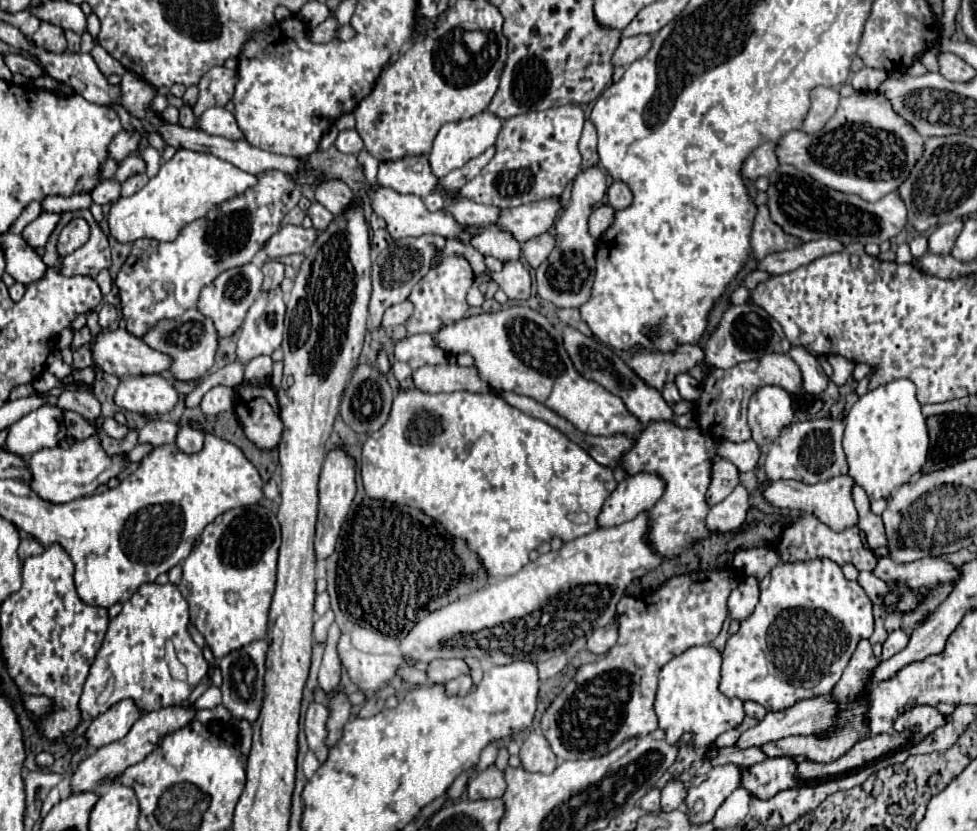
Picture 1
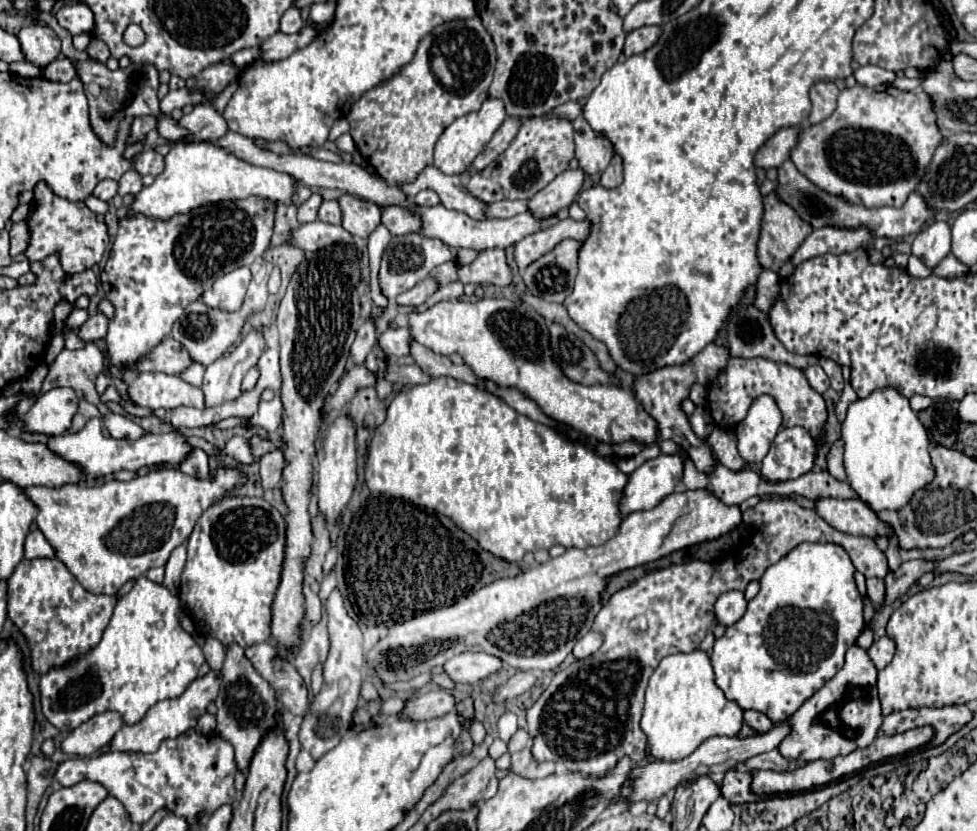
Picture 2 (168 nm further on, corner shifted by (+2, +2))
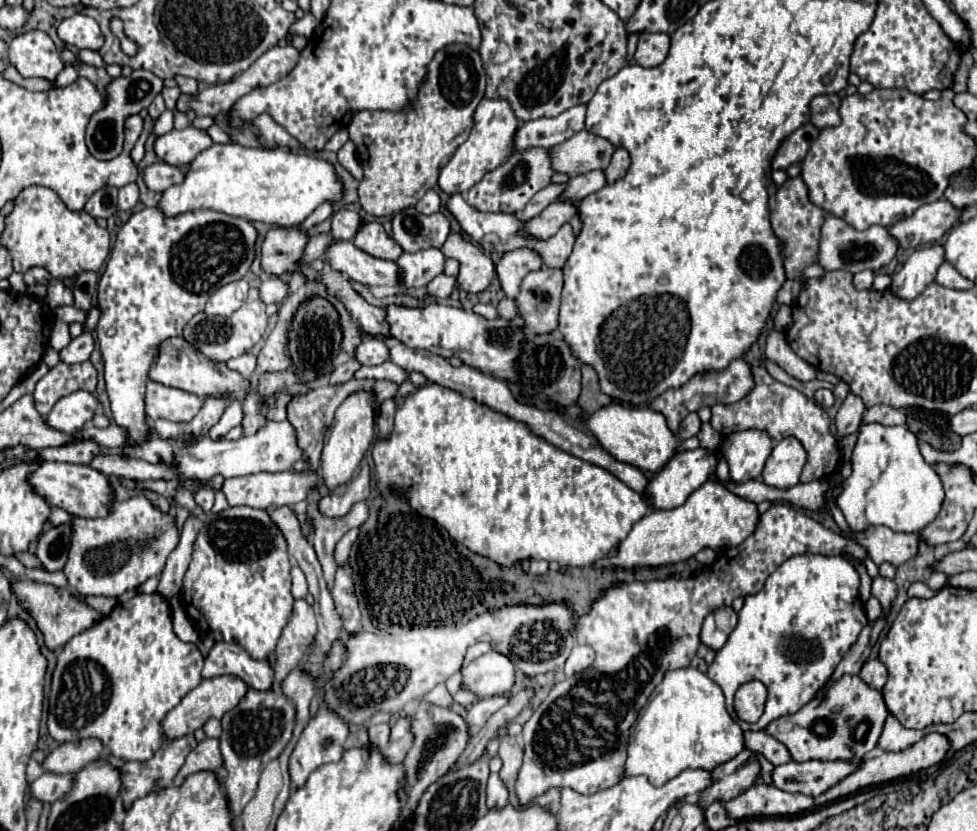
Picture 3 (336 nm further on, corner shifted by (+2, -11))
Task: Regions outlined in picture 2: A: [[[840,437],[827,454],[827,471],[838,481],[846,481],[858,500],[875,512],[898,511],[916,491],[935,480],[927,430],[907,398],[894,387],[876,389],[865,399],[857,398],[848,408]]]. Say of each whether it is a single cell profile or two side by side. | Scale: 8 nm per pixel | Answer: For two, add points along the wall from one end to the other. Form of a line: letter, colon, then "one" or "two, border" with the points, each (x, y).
A: two, border (841, 437), (843, 459), (846, 480)

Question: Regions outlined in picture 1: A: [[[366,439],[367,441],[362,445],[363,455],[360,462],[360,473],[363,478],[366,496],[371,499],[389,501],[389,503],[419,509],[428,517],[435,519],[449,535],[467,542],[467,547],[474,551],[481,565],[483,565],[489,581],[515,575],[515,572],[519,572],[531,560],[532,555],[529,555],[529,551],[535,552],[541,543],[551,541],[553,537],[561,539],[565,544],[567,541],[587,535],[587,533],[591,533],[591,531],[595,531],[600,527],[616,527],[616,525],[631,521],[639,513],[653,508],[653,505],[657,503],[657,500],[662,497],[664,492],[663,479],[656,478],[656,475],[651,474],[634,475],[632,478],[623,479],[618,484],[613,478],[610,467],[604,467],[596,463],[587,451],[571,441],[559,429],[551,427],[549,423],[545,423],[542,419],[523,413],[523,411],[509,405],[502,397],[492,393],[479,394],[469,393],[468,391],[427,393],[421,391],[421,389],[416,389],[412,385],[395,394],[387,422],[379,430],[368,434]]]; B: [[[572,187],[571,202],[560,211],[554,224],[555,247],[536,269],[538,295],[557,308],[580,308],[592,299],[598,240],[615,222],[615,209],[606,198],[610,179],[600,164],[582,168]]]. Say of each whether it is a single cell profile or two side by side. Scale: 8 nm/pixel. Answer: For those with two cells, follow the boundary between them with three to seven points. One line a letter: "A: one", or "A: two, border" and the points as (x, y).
A: two, border (618, 484), (600, 507), (595, 523), (598, 527)
B: two, border (606, 201), (604, 200), (599, 204), (588, 218), (588, 231), (597, 240)

